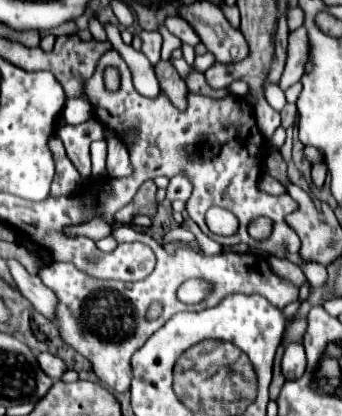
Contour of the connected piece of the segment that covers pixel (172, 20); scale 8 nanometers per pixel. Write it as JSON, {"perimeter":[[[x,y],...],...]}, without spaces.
{"perimeter":[[[168,17],[166,27],[168,27],[168,31],[170,31],[172,35],[176,35],[182,43],[188,43],[188,45],[192,45],[192,47],[196,47],[196,45],[200,43],[198,33],[196,33],[196,31],[192,29],[192,25],[190,25],[186,19],[182,19],[182,17]]]}

